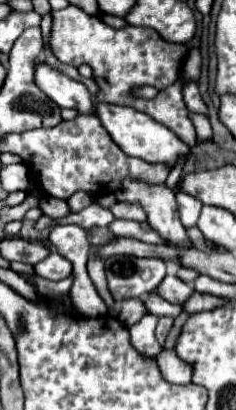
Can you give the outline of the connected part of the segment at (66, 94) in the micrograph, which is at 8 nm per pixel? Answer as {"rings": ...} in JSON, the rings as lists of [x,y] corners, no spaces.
{"rings":[[[44,63],[36,67],[36,85],[62,109],[76,109],[80,115],[96,113],[94,97],[84,83],[66,77]]]}

